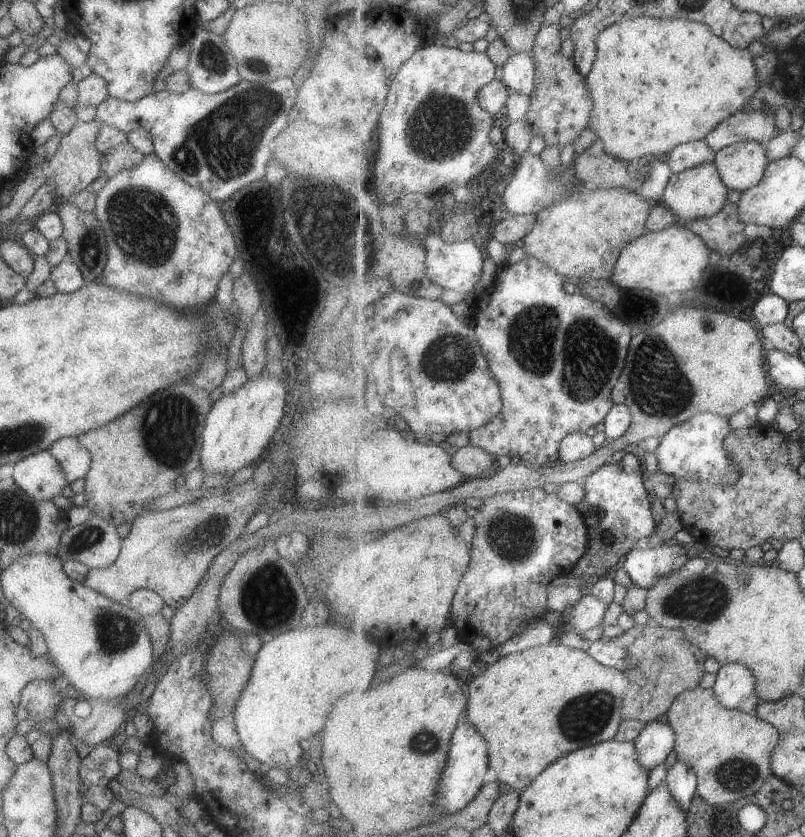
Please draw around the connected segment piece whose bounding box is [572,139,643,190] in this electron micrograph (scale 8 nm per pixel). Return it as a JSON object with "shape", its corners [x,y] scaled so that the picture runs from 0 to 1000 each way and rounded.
{"shape":[[[742,166],[711,194],[716,210],[727,220],[749,223],[778,223],[794,226],[799,215],[781,209],[781,192],[773,192],[754,184],[750,168]]]}

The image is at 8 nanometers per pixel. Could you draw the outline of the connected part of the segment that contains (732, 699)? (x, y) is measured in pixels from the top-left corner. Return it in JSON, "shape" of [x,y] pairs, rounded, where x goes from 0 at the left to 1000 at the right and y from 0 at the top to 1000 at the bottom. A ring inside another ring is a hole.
{"shape":[[[909,792],[894,798],[886,824],[898,845],[937,853],[945,839],[939,818],[939,809],[930,798],[919,792]]]}

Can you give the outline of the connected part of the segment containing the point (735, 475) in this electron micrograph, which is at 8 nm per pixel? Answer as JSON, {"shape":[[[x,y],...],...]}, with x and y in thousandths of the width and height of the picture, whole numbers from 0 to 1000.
{"shape":[[[880,491],[863,495],[862,499],[839,509],[826,522],[819,524],[820,532],[814,539],[819,563],[840,573],[916,578],[920,571],[920,559],[908,550],[908,540],[902,533],[902,524],[908,516],[911,513],[906,509],[906,499]]]}

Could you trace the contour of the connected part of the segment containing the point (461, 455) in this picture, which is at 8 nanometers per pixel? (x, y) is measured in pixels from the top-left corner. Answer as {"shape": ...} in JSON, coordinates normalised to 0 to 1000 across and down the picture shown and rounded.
{"shape":[[[586,532],[570,535],[561,547],[564,558],[573,563],[580,573],[601,569],[615,551],[616,546],[605,538]]]}

